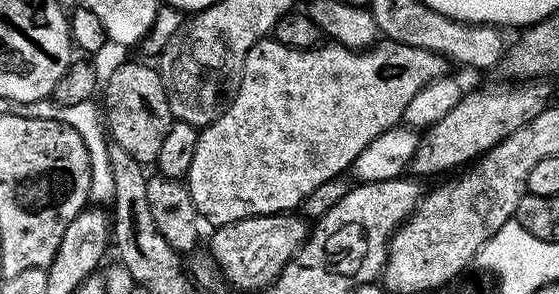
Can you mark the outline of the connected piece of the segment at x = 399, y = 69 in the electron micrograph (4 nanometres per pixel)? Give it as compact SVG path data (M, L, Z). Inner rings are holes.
M266 38L259 40L248 52L248 56L245 58L244 62L244 72L241 78L239 89L236 90L235 98L232 102L227 105L219 117L216 118L210 125L204 127L202 131L199 132L199 141L195 144L195 149L193 150L193 166L189 166L185 177L185 185L189 194L192 196L193 206L196 207L197 212L204 221L211 223L211 226L222 226L224 224L235 224L239 220L248 220L254 216L277 216L280 214L290 213L292 210L298 209L302 205L305 198L309 198L309 194L313 194L313 190L317 190L317 186L321 186L321 182L329 182L334 176L343 176L344 173L350 169L351 163L357 158L357 154L361 154L361 150L365 150L365 146L369 146L369 142L373 142L373 138L377 138L385 130L396 127L402 121L403 115L405 114L405 106L408 106L409 102L416 97L417 92L420 91L426 84L433 83L434 80L441 79L443 76L448 75L449 72L449 62L441 54L436 52L430 52L429 50L421 50L417 46L405 46L404 44L393 44L390 42L379 42L370 48L364 48L362 51L355 51L349 49L344 45L336 44L334 42L323 42L318 46L313 48L290 48L285 46L281 42L277 42L273 38Z

